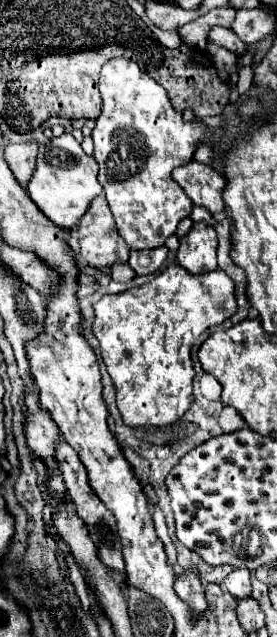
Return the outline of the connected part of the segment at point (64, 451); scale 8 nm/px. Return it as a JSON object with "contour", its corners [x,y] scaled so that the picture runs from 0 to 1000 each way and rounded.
{"contour":[[[217,694],[209,706],[202,706],[202,719],[209,719],[217,738],[231,744],[231,760],[245,766],[245,779],[260,782],[260,791],[274,794],[274,807],[289,807],[289,816],[325,832],[332,851],[347,851],[347,860],[354,860],[354,870],[361,870],[361,882],[375,882],[375,889],[390,889],[390,895],[419,895],[419,901],[448,901],[448,936],[462,936],[462,911],[455,911],[455,895],[448,895],[448,873],[440,873],[440,857],[433,857],[433,835],[419,832],[412,807],[375,794],[375,788],[361,788],[361,782],[318,763],[318,747],[310,747],[303,728],[289,725],[274,706],[253,697]]]}

